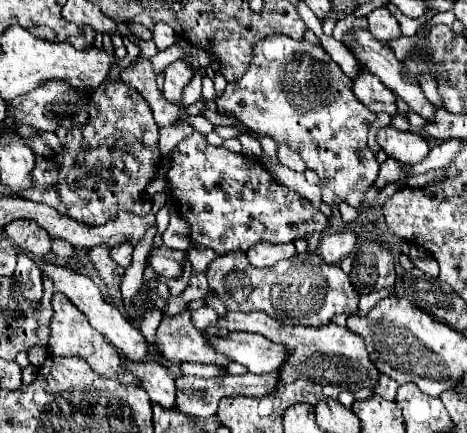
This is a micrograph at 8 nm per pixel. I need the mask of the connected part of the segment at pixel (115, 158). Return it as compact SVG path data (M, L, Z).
M123 81L102 83L90 103L88 103L88 123L82 127L58 127L54 131L62 143L62 153L56 153L56 159L42 159L36 155L36 167L32 171L32 187L28 191L20 191L24 199L40 201L44 199L46 205L54 207L60 215L66 215L74 221L86 225L102 225L110 219L116 219L116 211L126 207L138 217L146 217L152 211L152 195L146 191L148 183L154 179L156 169L160 165L160 151L158 151L158 127L152 117L152 111L144 97L128 87Z

